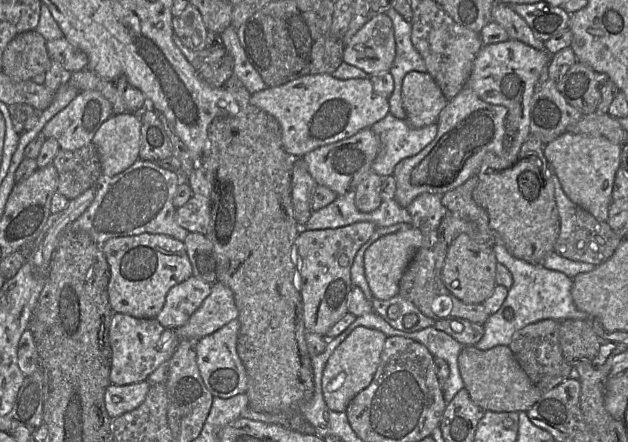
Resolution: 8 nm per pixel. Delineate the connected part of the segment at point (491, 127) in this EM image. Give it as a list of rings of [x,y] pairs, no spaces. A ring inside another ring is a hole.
[[[464,86],[449,100],[437,120],[434,140],[418,154],[401,160],[395,167],[395,201],[406,208],[423,193],[443,195],[477,175],[483,157],[493,152],[505,157],[503,146],[504,123],[507,109],[481,100],[474,91]]]

